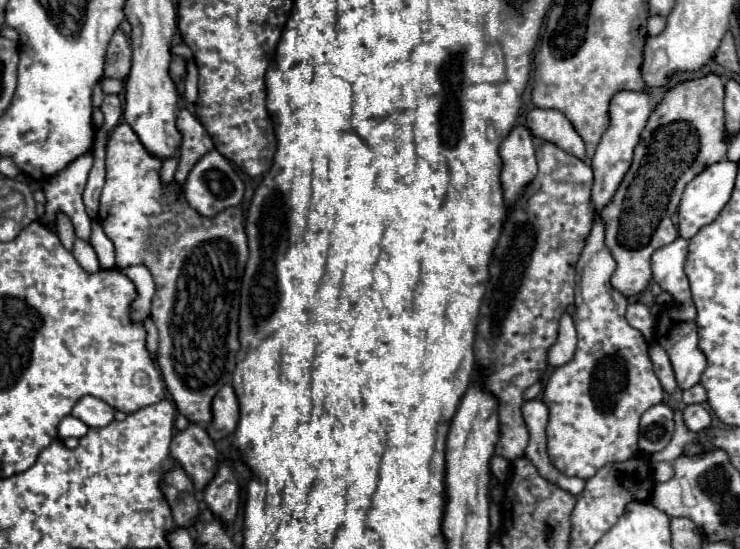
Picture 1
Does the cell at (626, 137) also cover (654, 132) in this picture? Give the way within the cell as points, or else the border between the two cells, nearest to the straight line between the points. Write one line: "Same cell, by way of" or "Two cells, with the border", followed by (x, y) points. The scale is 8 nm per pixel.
Two cells, with the border (601, 213), (612, 201), (616, 190), (620, 187), (624, 176), (632, 165), (634, 150), (640, 143), (641, 133), (644, 131), (652, 115), (654, 105)

